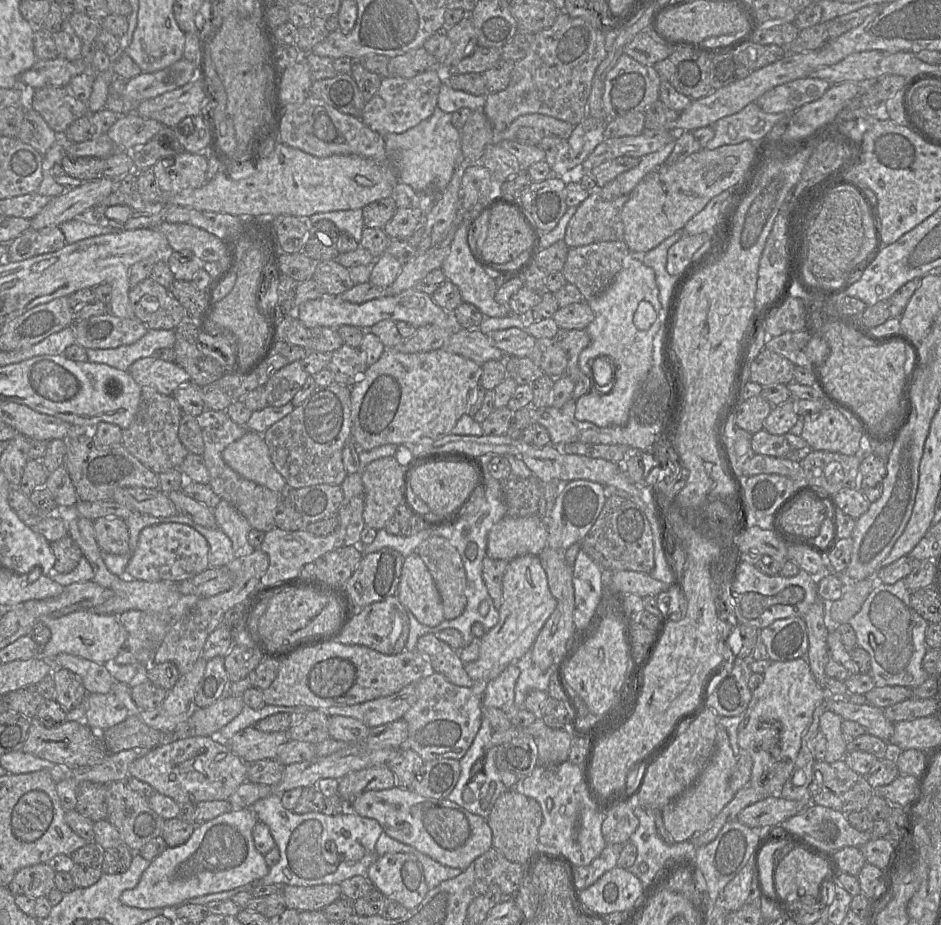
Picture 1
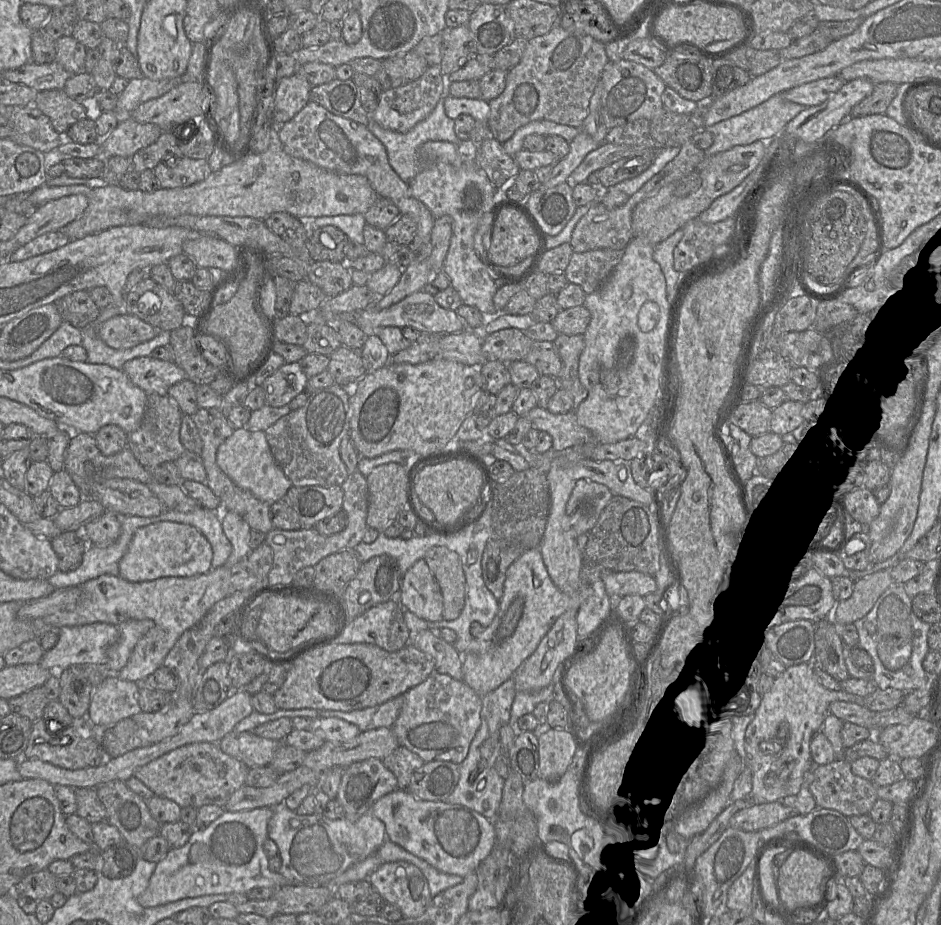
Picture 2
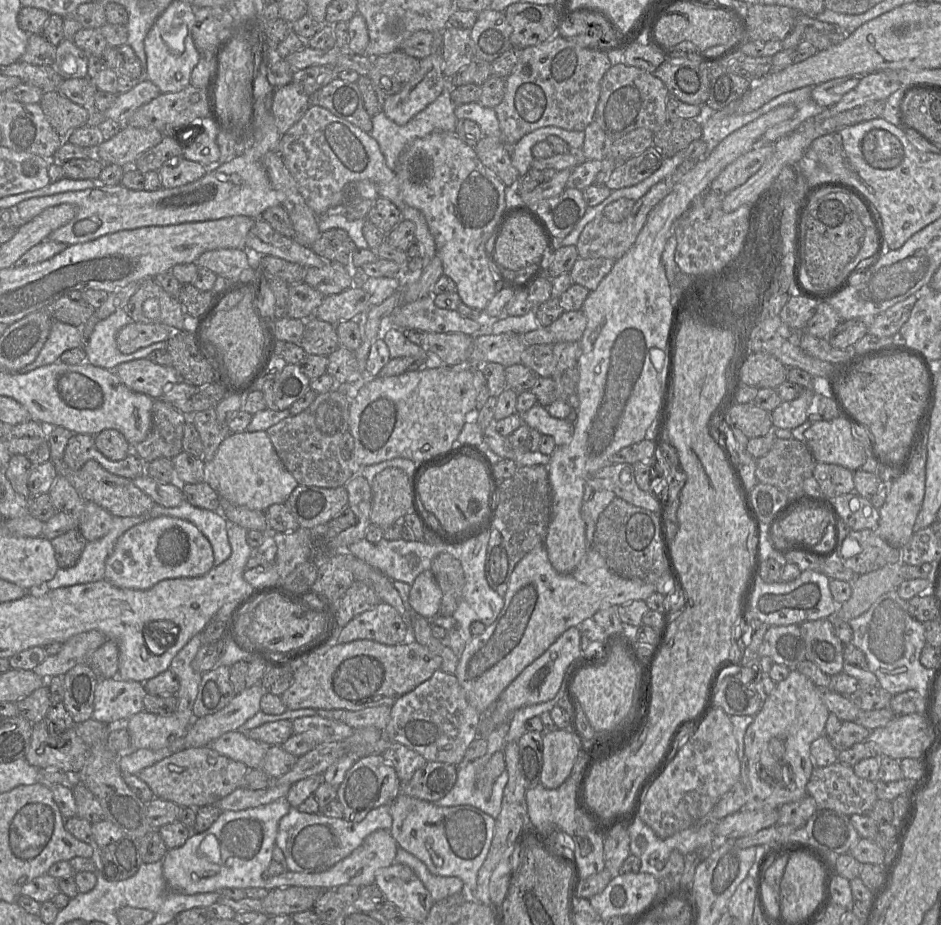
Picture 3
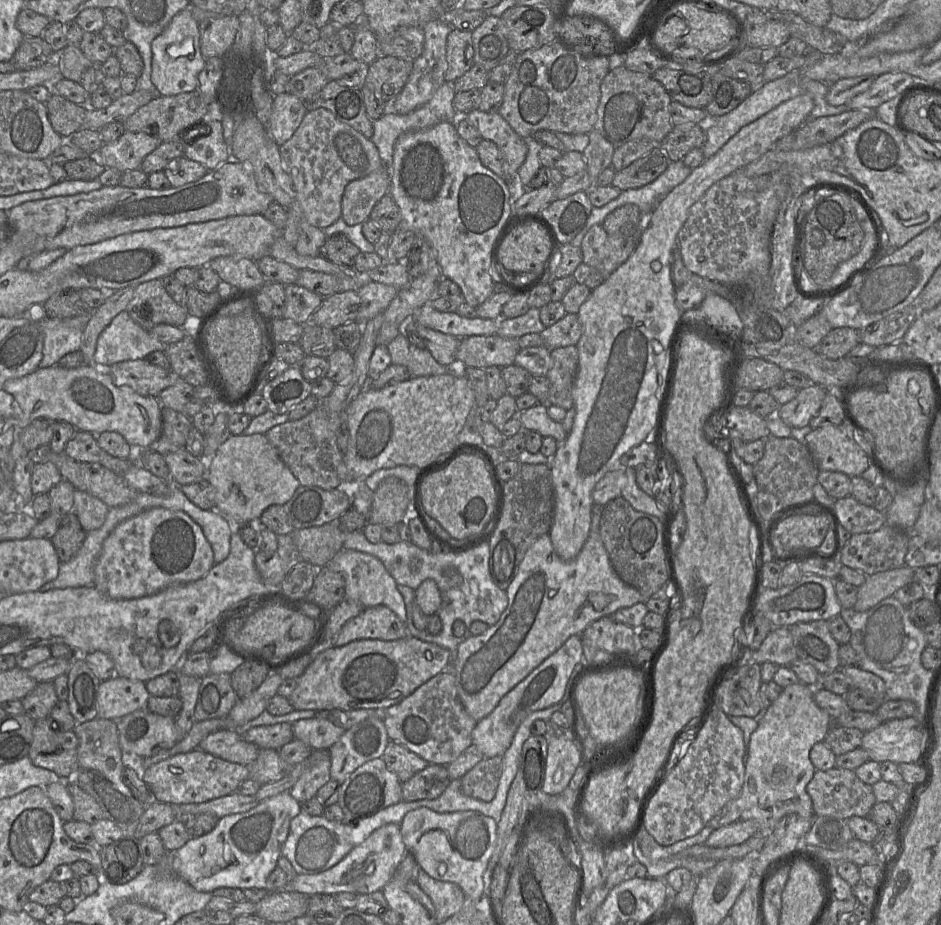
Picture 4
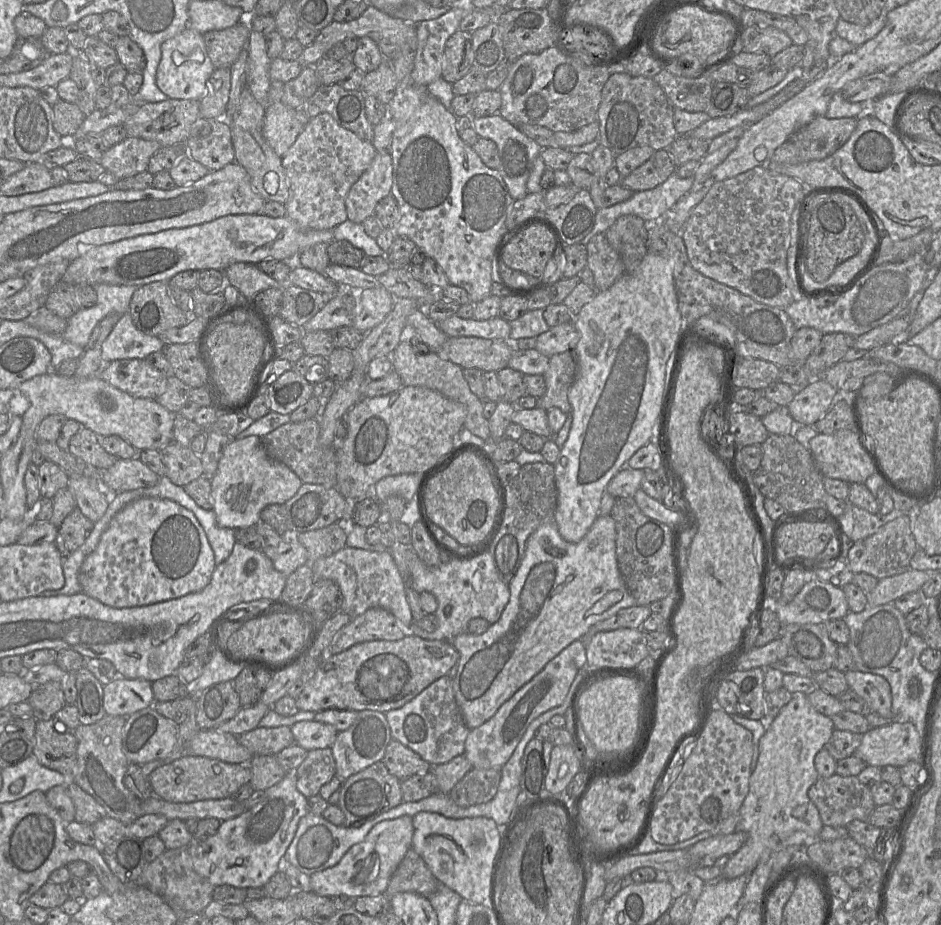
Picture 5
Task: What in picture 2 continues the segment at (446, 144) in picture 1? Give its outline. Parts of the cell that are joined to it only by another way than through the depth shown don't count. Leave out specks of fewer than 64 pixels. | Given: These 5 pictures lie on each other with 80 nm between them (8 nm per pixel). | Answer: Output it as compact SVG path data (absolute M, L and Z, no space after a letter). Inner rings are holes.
M444 97L439 99L435 108L425 119L418 122L413 128L405 133L392 131L380 126L376 121L371 119L371 116L367 126L385 146L391 167L405 182L410 182L418 172L427 165L428 161L421 156L421 147L426 142L447 141L456 145L462 143L454 131L454 120L446 115Z

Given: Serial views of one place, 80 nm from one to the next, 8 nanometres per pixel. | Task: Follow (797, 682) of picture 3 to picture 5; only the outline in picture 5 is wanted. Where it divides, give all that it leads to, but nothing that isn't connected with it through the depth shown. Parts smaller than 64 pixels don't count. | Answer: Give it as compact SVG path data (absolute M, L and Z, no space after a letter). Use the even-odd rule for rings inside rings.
M803 692L792 693L791 700L767 725L759 741L759 756L749 778L749 790L740 807L740 820L735 830L746 833L746 842L725 862L717 862L723 863L722 877L734 879L751 874L765 852L780 851L787 847L808 847L814 841L822 841L819 833L824 824L818 809L808 797L808 790L819 778L814 764L815 756L829 741L834 729L832 719L818 712Z

